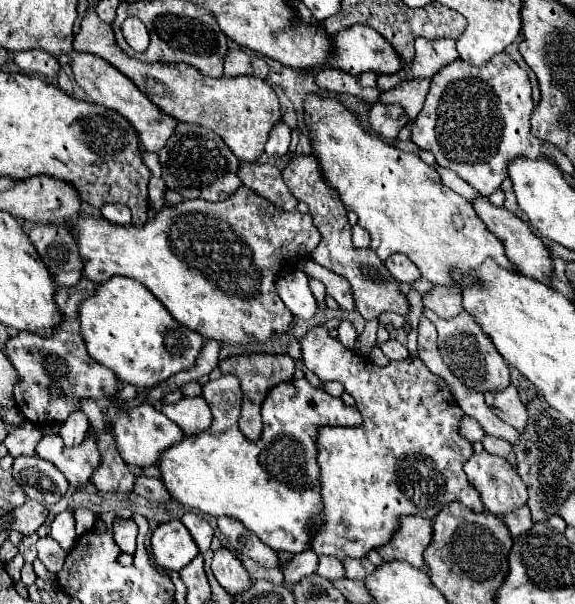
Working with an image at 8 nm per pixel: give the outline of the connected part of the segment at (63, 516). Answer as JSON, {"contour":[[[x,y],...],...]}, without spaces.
{"contour":[[[64,510],[60,512],[52,526],[50,526],[50,536],[66,550],[70,552],[74,542],[76,542],[76,532],[74,532],[74,518],[72,518],[72,510]]]}

